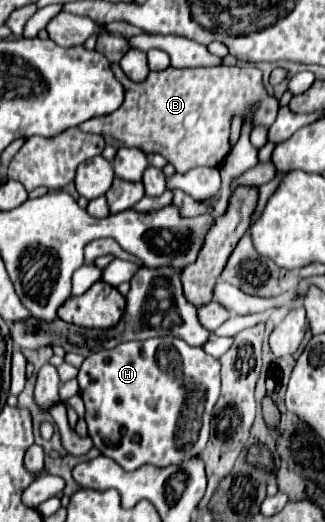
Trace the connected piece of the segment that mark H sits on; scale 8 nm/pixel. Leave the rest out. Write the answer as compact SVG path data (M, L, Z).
M153 337L147 341L127 341L117 345L115 349L105 349L101 353L93 353L89 357L85 357L85 361L79 367L79 393L85 401L85 421L89 425L89 437L93 439L93 445L101 451L101 455L111 457L113 461L117 461L125 471L133 471L139 469L141 465L157 465L157 467L165 467L165 465L181 465L181 461L187 461L189 457L199 457L201 451L207 445L209 439L209 431L211 431L211 413L213 413L213 405L217 403L219 397L219 387L221 387L221 363L219 359L207 355L203 349L199 347L191 347L181 339L175 337Z

